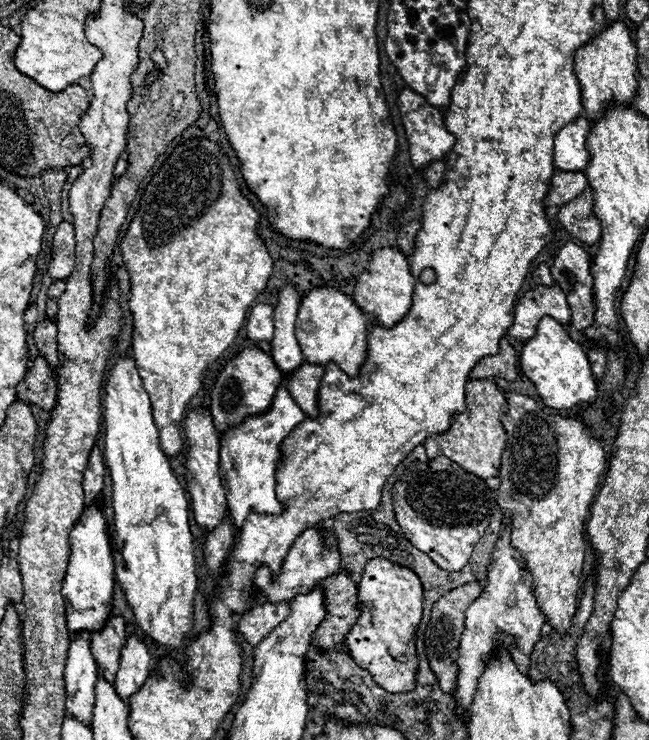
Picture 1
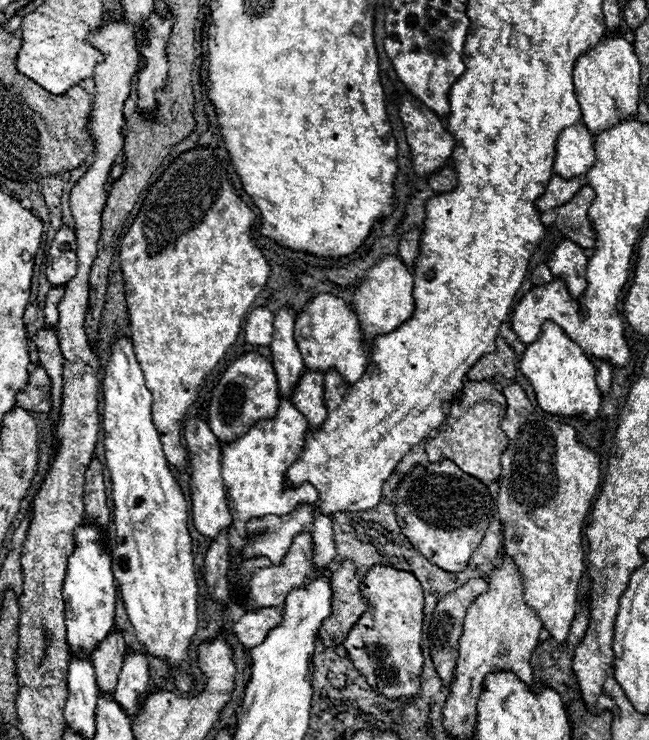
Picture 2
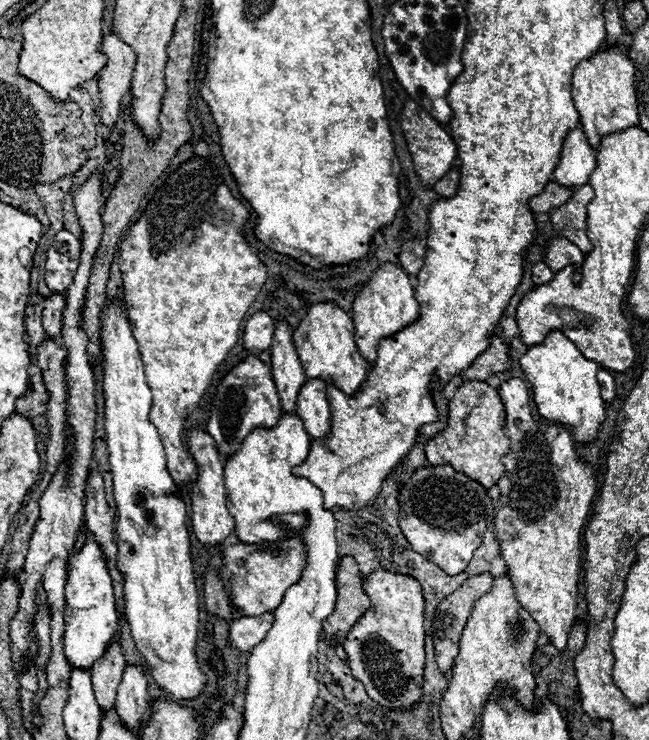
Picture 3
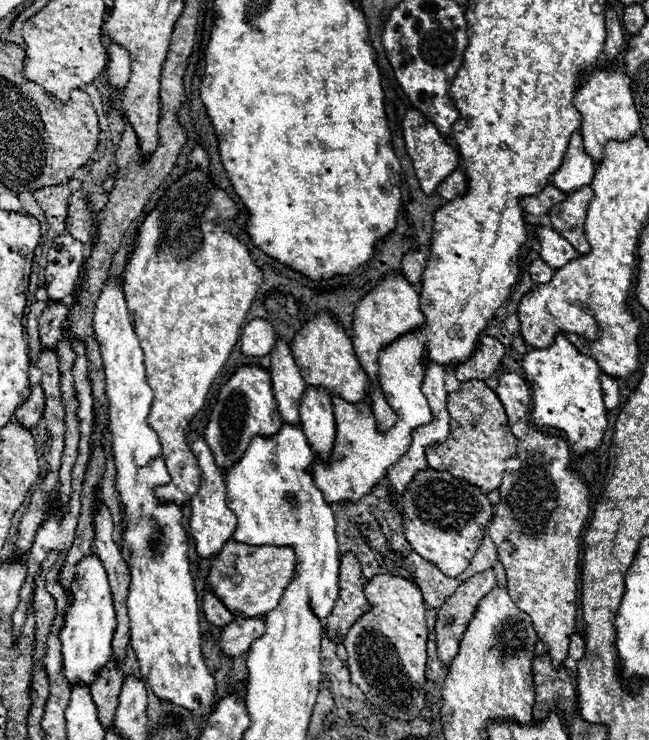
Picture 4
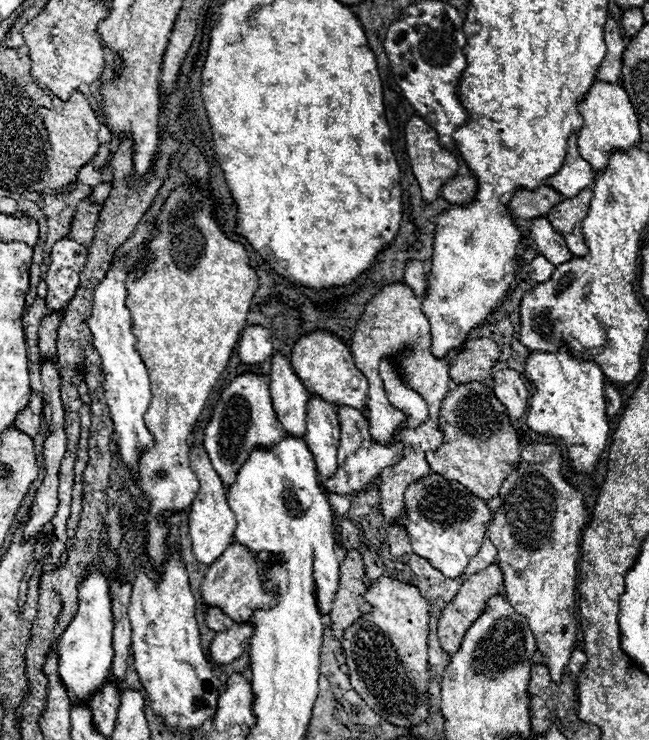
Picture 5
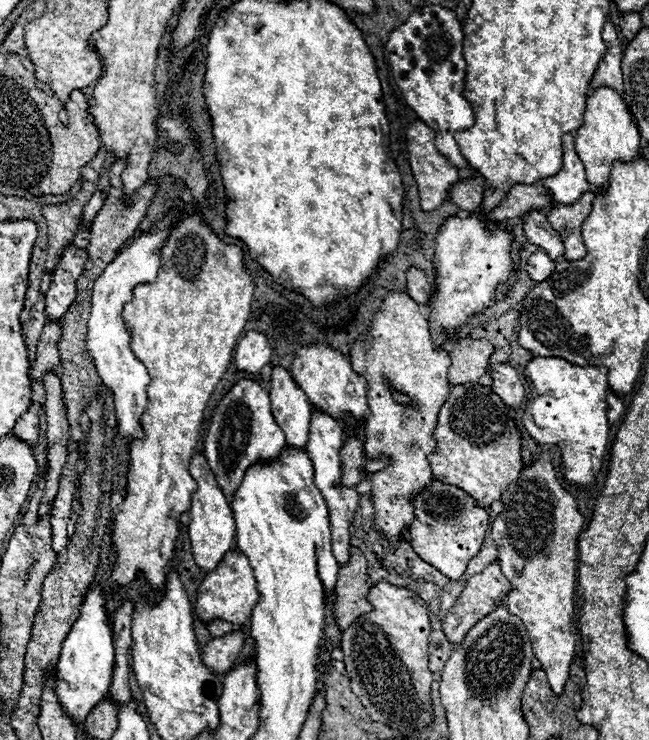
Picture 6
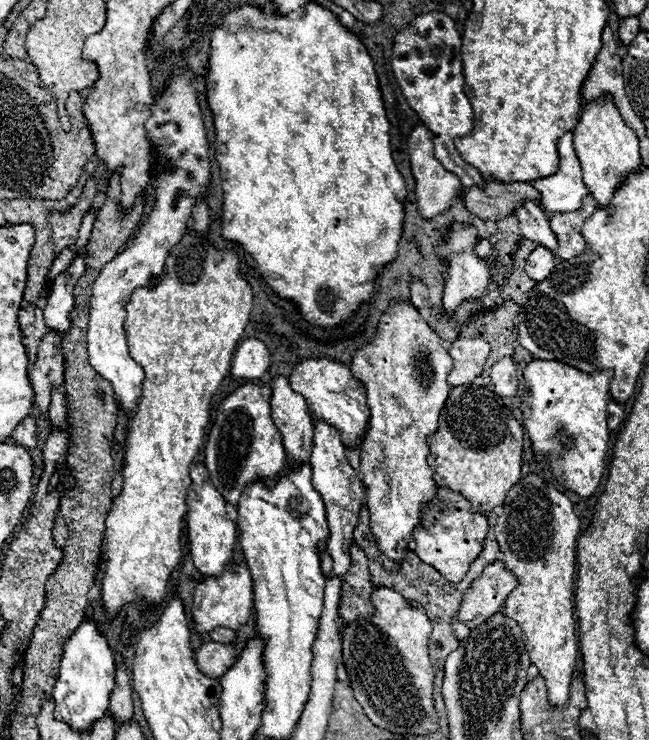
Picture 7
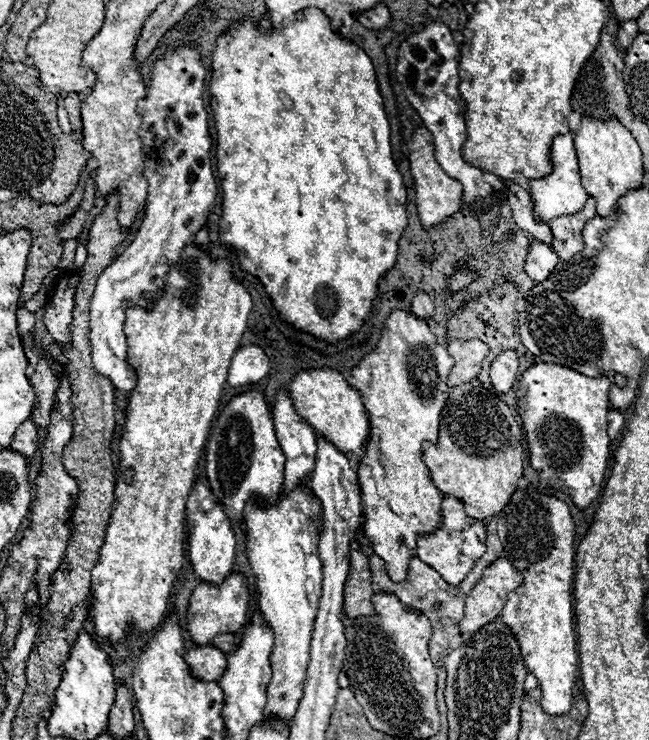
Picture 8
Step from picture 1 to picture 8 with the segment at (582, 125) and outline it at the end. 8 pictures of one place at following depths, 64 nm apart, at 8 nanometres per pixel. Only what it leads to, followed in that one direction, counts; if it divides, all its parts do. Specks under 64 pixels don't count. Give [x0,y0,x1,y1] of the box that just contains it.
[530,132,588,222]

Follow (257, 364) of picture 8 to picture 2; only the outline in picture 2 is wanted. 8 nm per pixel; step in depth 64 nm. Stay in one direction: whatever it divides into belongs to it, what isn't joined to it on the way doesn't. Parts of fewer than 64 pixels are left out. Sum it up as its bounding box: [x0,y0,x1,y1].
[244,306,274,346]

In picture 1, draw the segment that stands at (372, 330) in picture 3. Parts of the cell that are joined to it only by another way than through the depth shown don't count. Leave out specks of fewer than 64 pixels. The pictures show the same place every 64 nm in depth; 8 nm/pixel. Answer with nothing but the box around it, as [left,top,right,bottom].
[354,248,414,328]

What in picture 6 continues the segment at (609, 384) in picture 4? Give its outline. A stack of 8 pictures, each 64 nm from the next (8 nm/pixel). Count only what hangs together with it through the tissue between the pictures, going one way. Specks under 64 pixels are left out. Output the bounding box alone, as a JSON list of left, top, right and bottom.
[608,390,624,424]

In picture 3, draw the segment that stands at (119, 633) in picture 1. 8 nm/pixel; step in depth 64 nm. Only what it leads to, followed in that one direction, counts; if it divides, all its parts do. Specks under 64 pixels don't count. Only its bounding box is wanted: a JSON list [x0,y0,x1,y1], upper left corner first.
[92,642,126,710]

